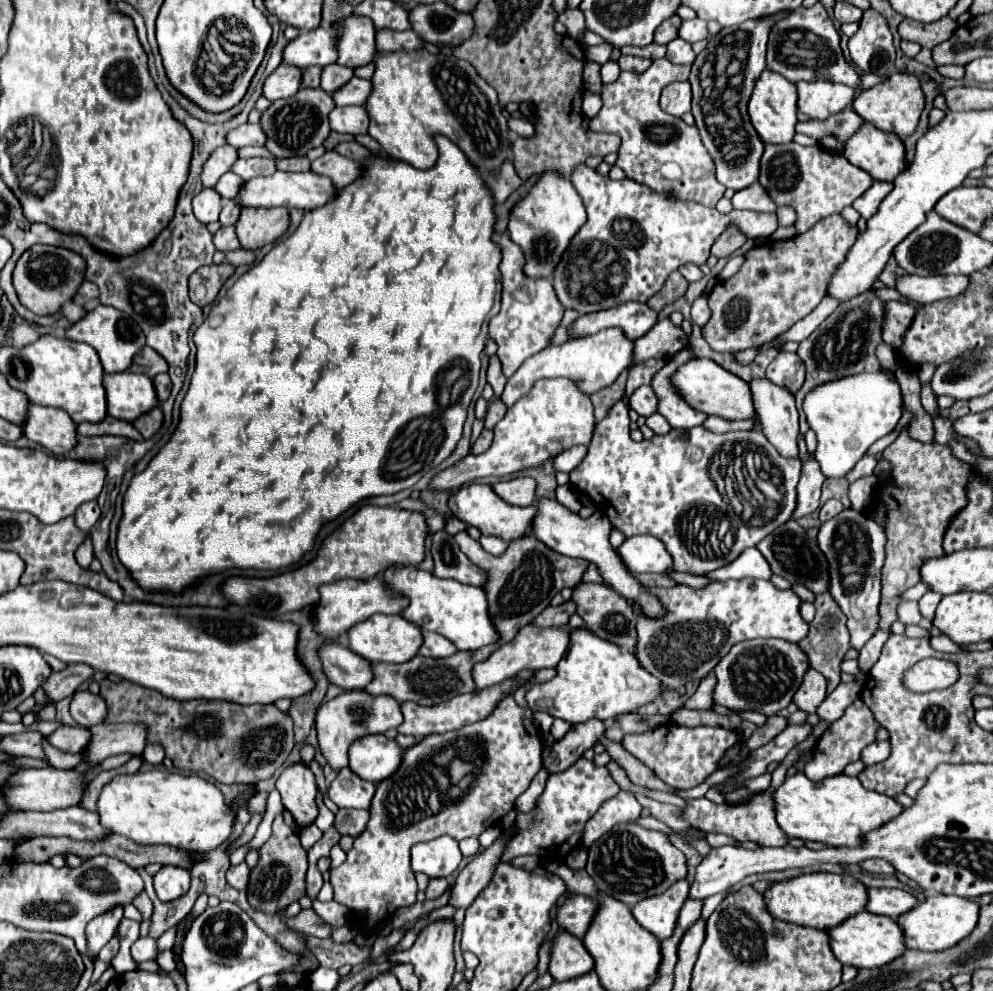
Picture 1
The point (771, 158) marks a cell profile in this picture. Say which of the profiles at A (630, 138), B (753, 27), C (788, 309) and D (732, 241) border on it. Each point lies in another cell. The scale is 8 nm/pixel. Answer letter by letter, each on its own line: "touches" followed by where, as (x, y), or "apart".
A: apart
B: touches (759, 162)
C: touches (818, 221)
D: apart

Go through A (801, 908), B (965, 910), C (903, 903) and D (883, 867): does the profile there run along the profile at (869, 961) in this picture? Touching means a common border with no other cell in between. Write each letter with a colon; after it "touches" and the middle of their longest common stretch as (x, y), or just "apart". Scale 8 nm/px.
A: touches (844, 919)
B: touches (901, 934)
C: touches (880, 914)
D: apart

